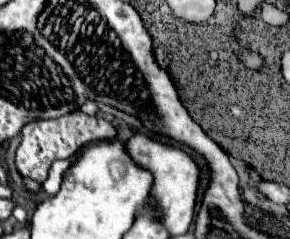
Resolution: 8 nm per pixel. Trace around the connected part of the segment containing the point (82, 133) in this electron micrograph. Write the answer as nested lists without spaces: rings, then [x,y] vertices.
[[[82,110],[70,112],[62,118],[56,120],[38,120],[38,122],[30,122],[22,128],[22,144],[16,150],[16,166],[18,172],[24,178],[32,178],[38,184],[42,184],[48,176],[48,168],[54,160],[64,160],[64,158],[72,158],[84,144],[88,142],[96,142],[96,140],[110,140],[116,136],[116,130],[110,122],[106,122],[104,118],[96,118],[96,116],[88,116]]]

